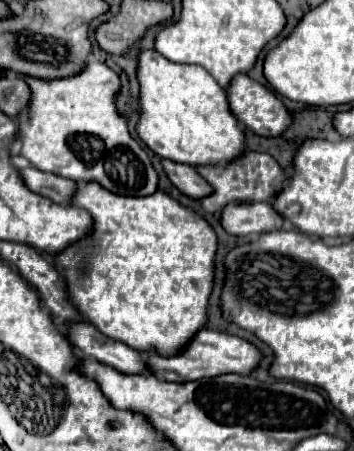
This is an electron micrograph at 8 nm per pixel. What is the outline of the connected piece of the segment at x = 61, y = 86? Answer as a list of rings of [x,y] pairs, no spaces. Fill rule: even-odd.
[[[88,62],[86,70],[72,78],[62,80],[38,80],[22,76],[32,88],[32,100],[28,108],[30,124],[18,122],[18,138],[22,140],[22,156],[30,160],[38,170],[52,172],[74,182],[98,180],[102,188],[122,196],[148,196],[158,190],[158,172],[154,170],[148,154],[132,138],[128,120],[116,108],[116,94],[122,88],[120,76],[102,62]]]

